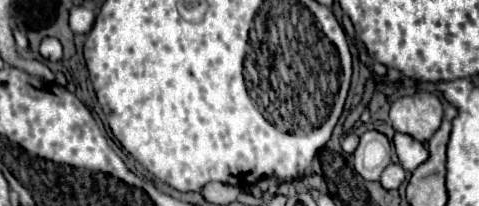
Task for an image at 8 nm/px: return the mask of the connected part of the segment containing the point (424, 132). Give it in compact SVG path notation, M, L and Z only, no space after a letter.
M431 92L403 96L391 104L391 124L397 132L409 134L419 142L427 142L443 120L443 104Z

